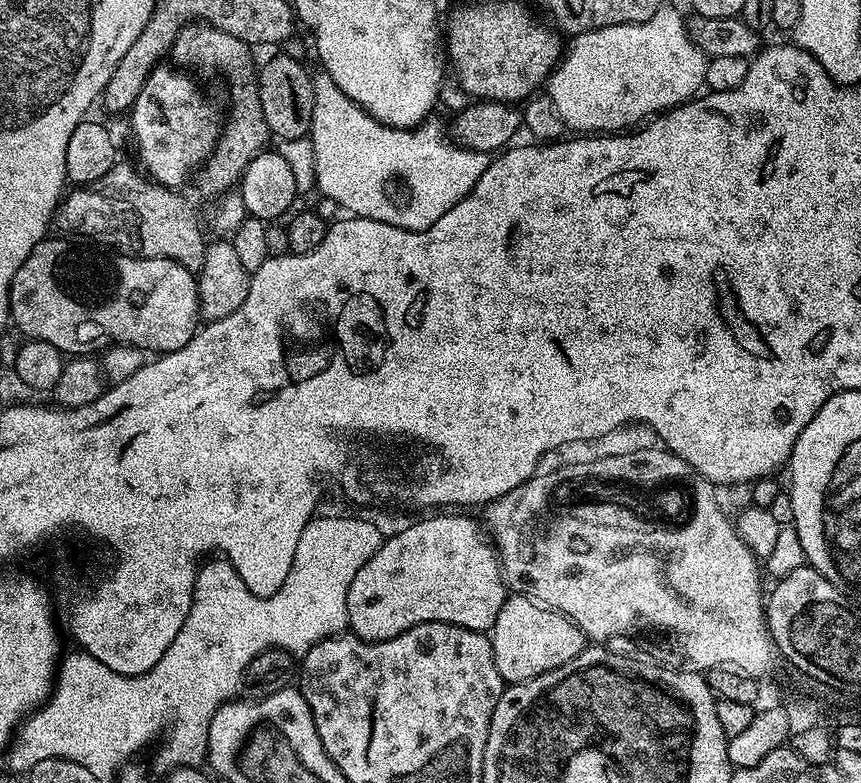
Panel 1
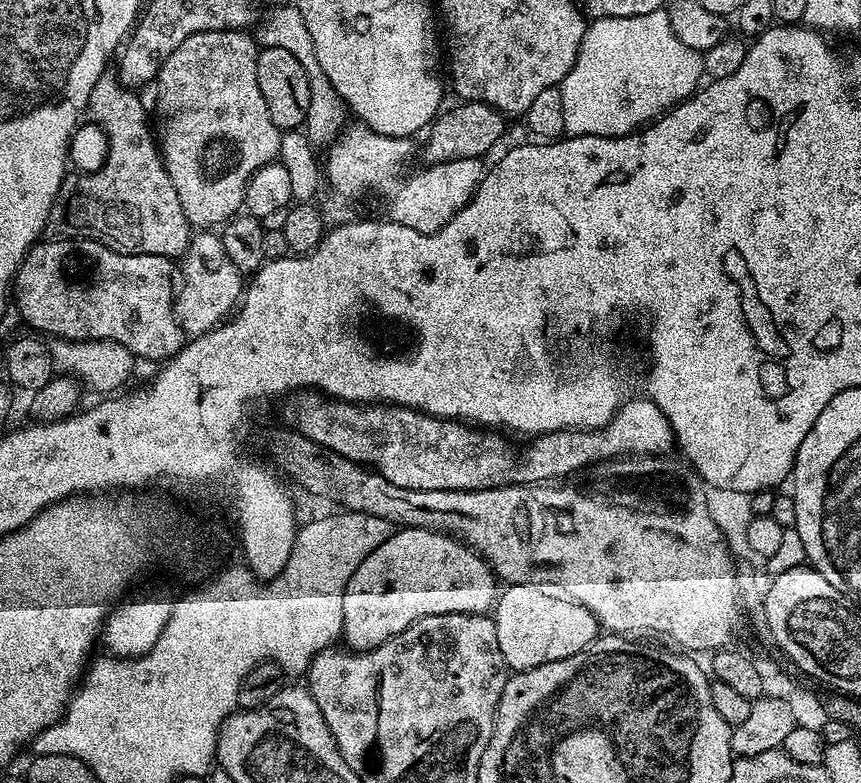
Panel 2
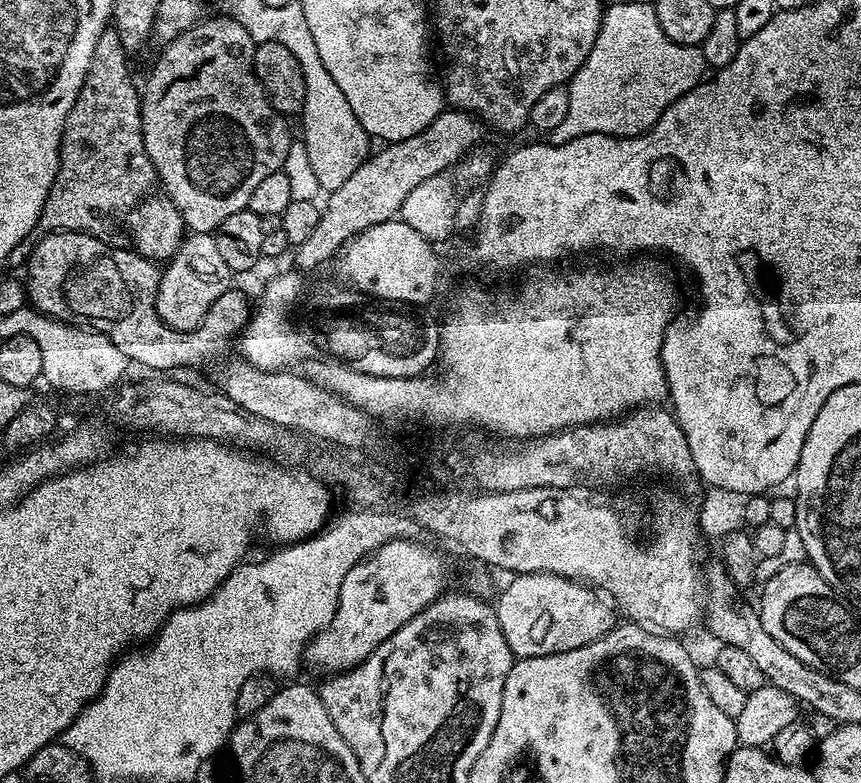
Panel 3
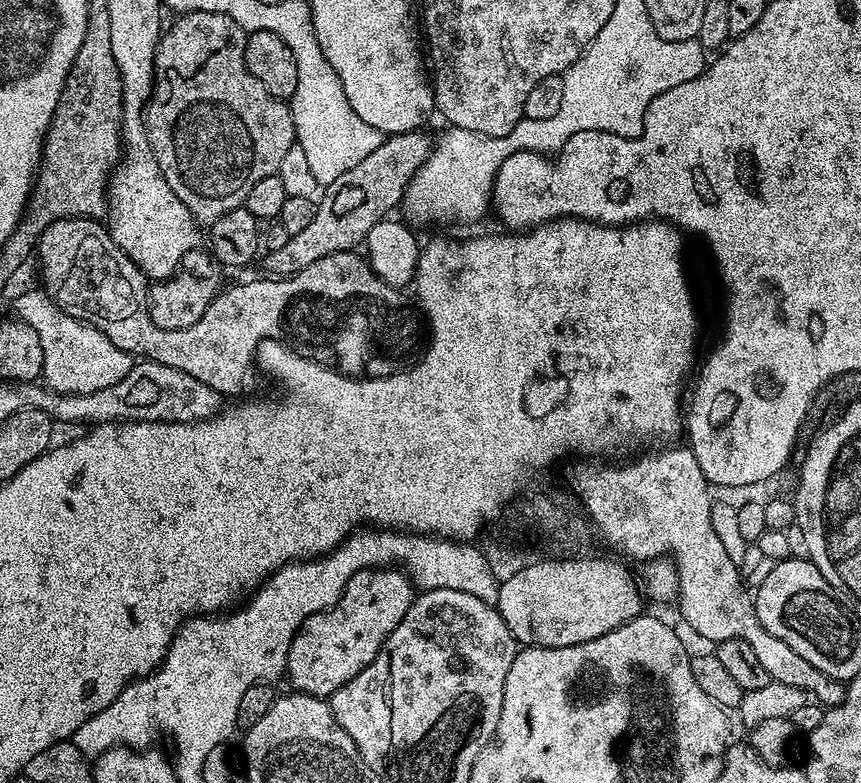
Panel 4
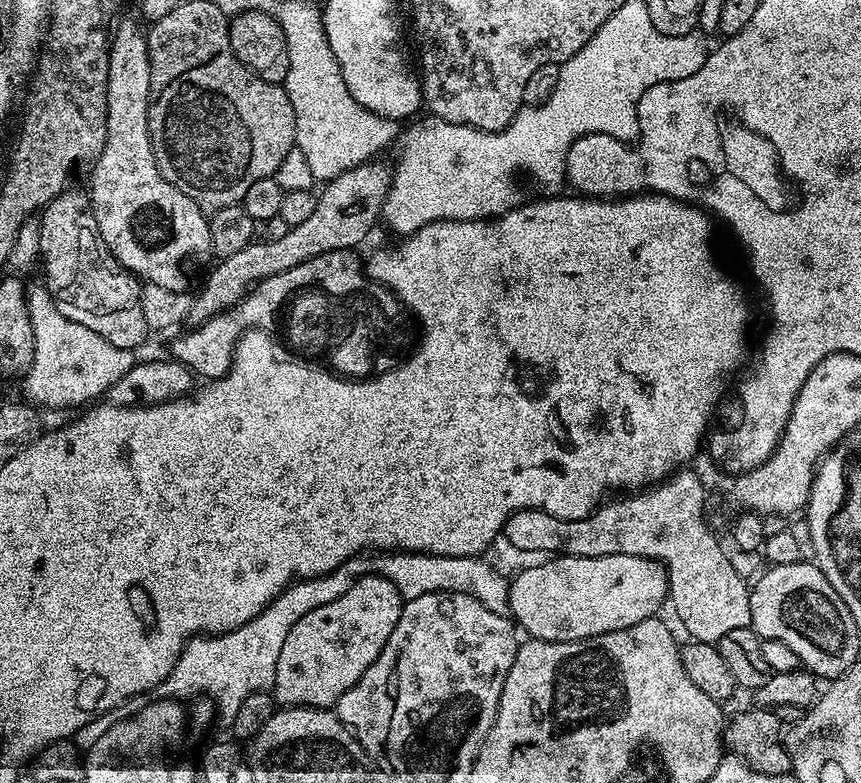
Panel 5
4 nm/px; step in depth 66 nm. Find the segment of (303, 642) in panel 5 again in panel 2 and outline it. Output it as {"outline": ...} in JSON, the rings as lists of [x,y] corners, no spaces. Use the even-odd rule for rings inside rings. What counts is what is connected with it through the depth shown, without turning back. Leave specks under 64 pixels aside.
{"outline":[[[401,527],[364,559],[344,587],[343,643],[353,653],[369,652],[427,616],[491,613],[498,595],[496,584],[488,561],[465,541],[447,532]]]}

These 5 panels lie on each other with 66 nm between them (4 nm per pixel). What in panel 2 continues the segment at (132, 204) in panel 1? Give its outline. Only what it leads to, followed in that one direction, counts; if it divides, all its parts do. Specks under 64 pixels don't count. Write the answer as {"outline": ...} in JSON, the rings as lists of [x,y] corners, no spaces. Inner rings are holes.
{"outline":[[[105,74],[98,78],[94,90],[90,94],[88,99],[88,106],[86,109],[87,115],[90,117],[91,123],[96,124],[105,132],[105,136],[108,139],[108,157],[105,160],[105,164],[98,169],[97,172],[90,172],[87,174],[72,174],[64,181],[64,185],[60,187],[60,193],[56,196],[56,202],[52,205],[52,216],[64,228],[69,228],[69,233],[79,234],[81,237],[89,240],[96,240],[102,246],[107,248],[117,249],[124,242],[128,246],[128,243],[132,240],[132,218],[136,222],[140,222],[136,226],[136,232],[140,235],[140,248],[139,251],[145,256],[166,256],[169,258],[183,257],[184,253],[188,251],[189,243],[194,235],[194,229],[189,224],[186,214],[182,210],[182,202],[178,202],[178,190],[174,190],[174,182],[170,182],[170,174],[164,169],[164,161],[161,157],[157,143],[154,141],[154,134],[148,130],[148,116],[144,113],[144,104],[139,100],[137,93],[131,88],[124,87],[123,83],[115,75]]]}

